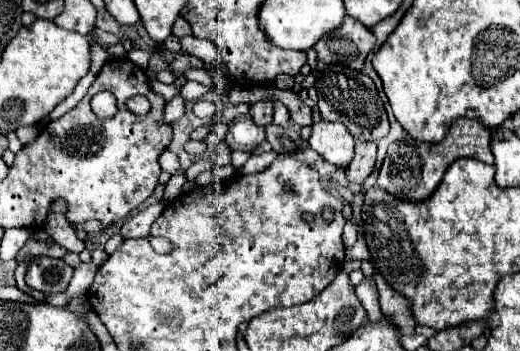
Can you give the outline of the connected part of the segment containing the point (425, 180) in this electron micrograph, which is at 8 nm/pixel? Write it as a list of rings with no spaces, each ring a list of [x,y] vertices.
[[[457,118],[451,124],[447,136],[437,144],[419,142],[411,136],[403,136],[401,140],[393,142],[387,148],[387,156],[379,168],[377,186],[395,194],[397,198],[421,202],[431,196],[431,192],[437,188],[437,184],[441,182],[445,170],[449,168],[453,160],[465,156],[465,158],[477,158],[485,164],[493,164],[493,154],[489,150],[489,138],[491,138],[489,128],[485,128],[481,120],[469,120],[469,118]]]

